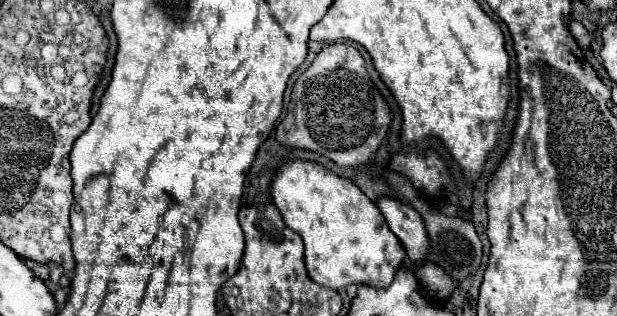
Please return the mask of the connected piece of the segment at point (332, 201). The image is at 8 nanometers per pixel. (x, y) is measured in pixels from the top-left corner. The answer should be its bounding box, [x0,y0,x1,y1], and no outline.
[270,159,406,291]

